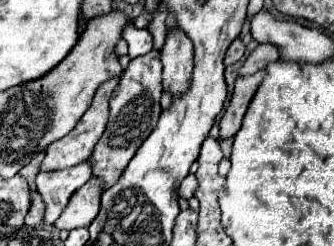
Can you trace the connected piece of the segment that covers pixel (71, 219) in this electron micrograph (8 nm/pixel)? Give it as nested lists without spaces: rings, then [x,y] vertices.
[[[97,176],[89,180],[89,184],[81,186],[69,200],[69,208],[59,216],[55,226],[59,230],[73,230],[79,226],[89,226],[99,212],[99,196],[103,192],[103,184]]]

